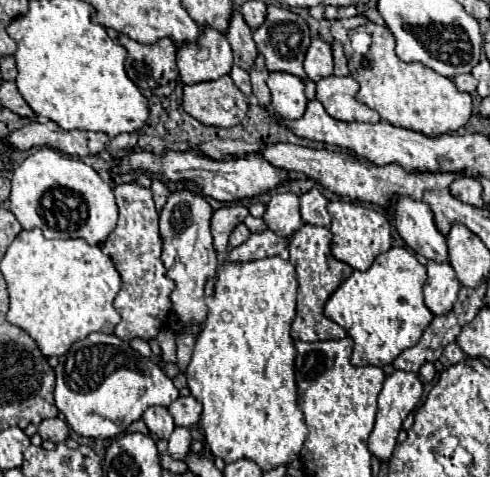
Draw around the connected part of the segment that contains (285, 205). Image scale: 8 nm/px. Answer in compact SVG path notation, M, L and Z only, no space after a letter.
M276 193L272 195L270 203L266 205L266 213L262 217L276 235L290 237L302 227L302 217L298 209L298 195L296 193Z

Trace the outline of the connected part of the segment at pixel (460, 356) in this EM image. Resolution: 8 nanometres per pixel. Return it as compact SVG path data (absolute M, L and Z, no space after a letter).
M450 343L446 349L444 349L444 353L442 353L442 359L446 361L446 363L458 363L458 361L464 361L466 359L466 355L464 355L464 351L456 345L456 343Z

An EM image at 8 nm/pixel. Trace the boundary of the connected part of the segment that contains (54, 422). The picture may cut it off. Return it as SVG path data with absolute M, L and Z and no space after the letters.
M54 417L54 419L44 419L38 425L38 433L42 439L48 439L52 443L64 443L68 439L68 425L64 419Z

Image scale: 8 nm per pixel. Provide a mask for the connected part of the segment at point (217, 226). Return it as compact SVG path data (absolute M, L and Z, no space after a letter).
M226 205L212 215L212 237L216 251L226 251L232 229L248 217L248 209L242 205Z

